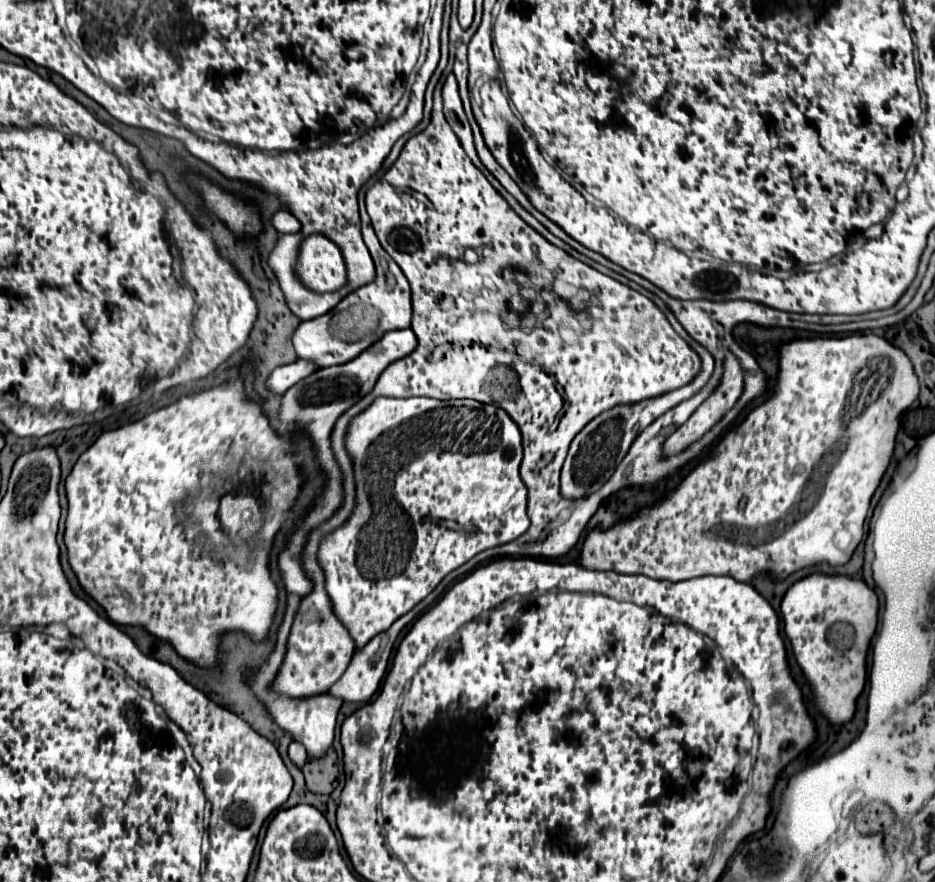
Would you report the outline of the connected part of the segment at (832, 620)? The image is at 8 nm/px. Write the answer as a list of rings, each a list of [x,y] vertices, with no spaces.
[[[811,574],[795,582],[781,602],[781,616],[783,616],[783,628],[787,638],[791,640],[793,654],[805,672],[807,680],[813,686],[815,692],[815,704],[829,718],[833,724],[843,724],[853,718],[855,712],[855,700],[861,694],[865,686],[865,656],[869,642],[877,628],[877,594],[861,580],[861,578],[849,578],[849,576],[825,576],[825,574]]]

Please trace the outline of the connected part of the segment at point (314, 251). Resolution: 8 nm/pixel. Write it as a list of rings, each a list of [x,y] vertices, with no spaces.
[[[309,236],[303,240],[297,274],[309,288],[319,292],[337,290],[347,280],[341,252],[325,236]]]

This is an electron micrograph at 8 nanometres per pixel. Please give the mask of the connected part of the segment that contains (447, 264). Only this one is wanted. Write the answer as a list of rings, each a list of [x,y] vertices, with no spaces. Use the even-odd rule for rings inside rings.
[[[437,88],[435,96],[433,96],[433,114],[431,114],[429,126],[423,132],[419,132],[407,140],[407,144],[403,146],[399,158],[389,168],[389,172],[367,190],[365,202],[367,202],[367,214],[371,218],[371,226],[373,226],[379,242],[387,250],[387,254],[399,264],[403,274],[409,278],[411,292],[413,292],[413,324],[411,324],[411,328],[419,340],[419,346],[407,358],[393,362],[379,376],[373,392],[367,394],[359,404],[349,408],[349,412],[343,414],[333,428],[333,452],[335,452],[339,467],[343,468],[343,472],[345,472],[345,476],[343,476],[343,504],[331,520],[321,524],[311,534],[309,544],[305,548],[305,568],[307,568],[307,574],[311,576],[315,588],[313,588],[311,596],[303,598],[303,602],[299,606],[299,614],[295,616],[295,624],[293,624],[291,636],[289,636],[289,650],[285,654],[283,666],[281,666],[279,676],[275,680],[275,686],[273,686],[279,694],[291,694],[295,698],[321,694],[321,692],[327,692],[331,688],[331,684],[337,680],[333,684],[333,688],[329,690],[329,694],[339,696],[347,702],[369,700],[375,694],[375,690],[379,688],[379,682],[387,670],[389,652],[391,652],[399,632],[409,622],[413,622],[425,608],[429,608],[455,578],[463,576],[463,572],[453,570],[425,600],[421,600],[415,608],[411,608],[407,614],[403,614],[399,620],[395,620],[389,630],[371,638],[371,642],[365,644],[361,650],[355,650],[353,658],[343,656],[343,650],[353,650],[355,640],[351,638],[349,630],[343,626],[343,622],[339,622],[339,618],[333,612],[333,604],[329,600],[327,590],[325,590],[325,574],[323,574],[323,568],[319,566],[319,560],[317,560],[317,550],[319,550],[321,540],[327,534],[331,534],[333,530],[337,530],[339,526],[343,526],[353,512],[356,487],[352,462],[349,452],[345,448],[344,438],[349,422],[359,412],[363,412],[375,398],[379,398],[379,396],[391,396],[391,398],[429,396],[429,398],[437,398],[437,400],[451,400],[451,398],[473,398],[479,402],[495,400],[491,404],[497,404],[499,408],[503,408],[511,416],[511,420],[519,426],[519,432],[523,438],[523,462],[537,464],[537,466],[521,466],[521,480],[527,486],[527,516],[531,520],[531,526],[517,540],[503,544],[503,546],[489,548],[489,550],[477,554],[475,558],[471,558],[467,562],[467,572],[471,572],[477,564],[491,560],[491,558],[497,558],[497,556],[557,558],[557,556],[567,554],[571,548],[575,548],[575,544],[579,542],[579,536],[583,534],[589,518],[598,510],[598,508],[587,508],[587,504],[591,504],[591,496],[574,502],[565,502],[565,498],[559,492],[563,460],[565,460],[567,448],[569,448],[575,432],[579,432],[579,428],[583,428],[583,424],[587,424],[587,420],[591,420],[591,416],[597,416],[601,410],[607,410],[619,402],[639,402],[639,400],[645,400],[651,396],[661,396],[665,392],[671,392],[673,388],[681,388],[683,384],[689,384],[689,380],[693,380],[695,372],[699,372],[699,356],[687,346],[687,342],[683,338],[679,338],[675,334],[671,324],[667,324],[667,318],[663,316],[663,312],[657,306],[653,306],[653,302],[649,298],[645,298],[643,294],[631,290],[629,286],[619,284],[619,282],[611,280],[609,276],[589,268],[587,264],[571,258],[567,252],[563,252],[563,250],[555,248],[553,244],[549,244],[547,240],[543,240],[543,236],[539,236],[515,212],[511,212],[507,202],[495,192],[495,188],[487,182],[487,178],[471,164],[471,160],[467,160],[467,156],[465,156],[463,148],[459,146],[455,134],[451,132],[451,126],[447,124],[441,108],[443,108],[443,102],[441,102],[441,92]],[[437,216],[441,220],[445,220],[451,226],[451,230],[455,230],[455,232],[443,232],[447,228],[445,228],[445,224],[443,226],[439,224]],[[559,282],[575,288],[573,294],[577,294],[577,298],[579,298],[577,306],[571,300],[567,302],[565,296],[559,296],[559,290],[555,290],[555,286]],[[535,348],[541,348],[543,362],[575,362],[575,384],[573,384],[575,390],[565,390],[565,396],[569,400],[569,416],[561,418],[555,432],[547,434],[545,438],[537,438],[537,440],[535,440],[535,432],[541,432],[541,430],[545,432],[551,428],[551,424],[555,422],[557,414],[563,408],[564,399],[557,390],[555,375],[543,369],[543,365],[536,357]],[[489,370],[491,370],[491,374],[489,374],[487,382],[493,386],[493,398],[491,398],[491,388],[485,386],[485,376]]]

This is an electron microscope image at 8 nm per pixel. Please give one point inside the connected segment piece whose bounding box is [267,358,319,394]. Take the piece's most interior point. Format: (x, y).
(282, 378)

